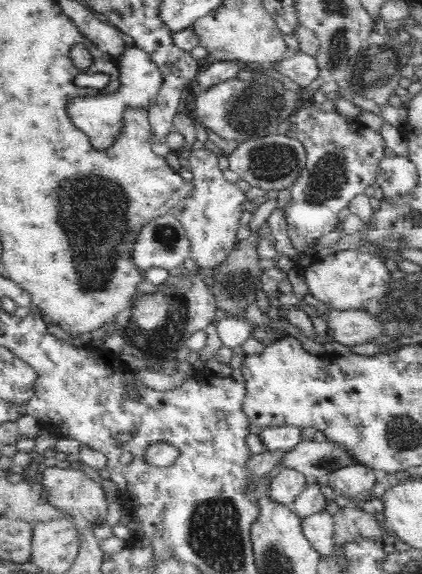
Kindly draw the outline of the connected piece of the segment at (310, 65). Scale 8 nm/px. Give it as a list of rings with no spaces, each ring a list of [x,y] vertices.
[[[303,52],[288,54],[274,64],[275,73],[295,81],[301,89],[309,87],[318,76],[318,65],[312,55]]]

